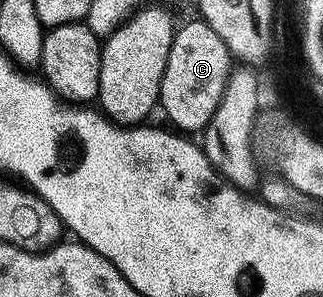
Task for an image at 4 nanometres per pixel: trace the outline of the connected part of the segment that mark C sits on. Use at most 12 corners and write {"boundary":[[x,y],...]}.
{"boundary":[[206,21],[175,28],[158,96],[167,122],[205,129],[232,72]]}

